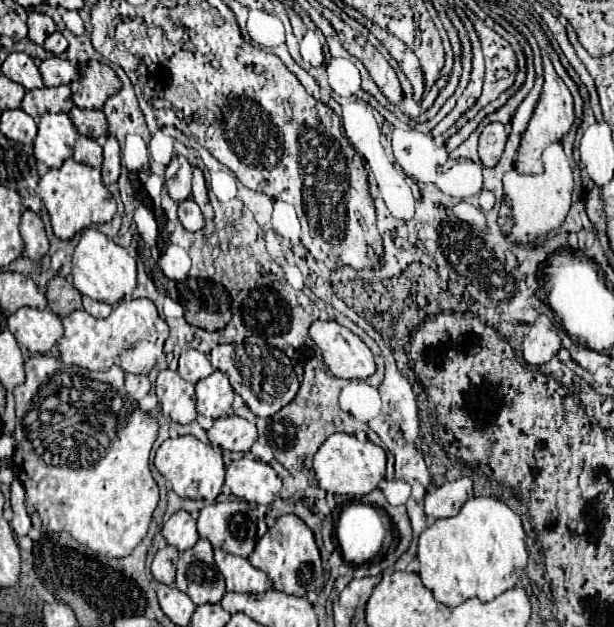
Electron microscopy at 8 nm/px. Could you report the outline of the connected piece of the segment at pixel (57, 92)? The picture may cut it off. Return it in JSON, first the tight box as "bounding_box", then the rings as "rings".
{"bounding_box":[22,85,74,119],"rings":[[[68,85],[26,91],[22,101],[22,109],[34,119],[44,113],[60,113],[60,111],[68,113],[72,107],[74,107],[74,101]]]}

